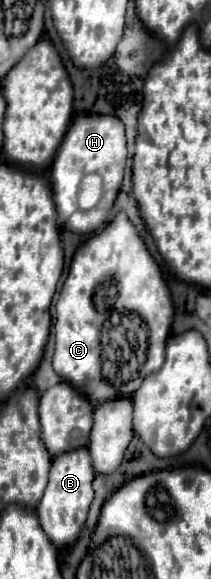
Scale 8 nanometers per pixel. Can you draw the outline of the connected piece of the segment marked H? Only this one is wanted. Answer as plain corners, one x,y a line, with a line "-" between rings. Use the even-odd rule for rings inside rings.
83,114
83,116
74,117
73,124
69,126
63,138
63,144
59,146
53,166
51,166
51,188
55,196
59,224
63,228
77,234
87,234
87,232
97,230
105,222
107,212
113,206
113,200
121,188
125,160
127,160
125,128
117,116
-
89,174
97,174
101,178
101,198
93,208
83,210
79,206
81,182

